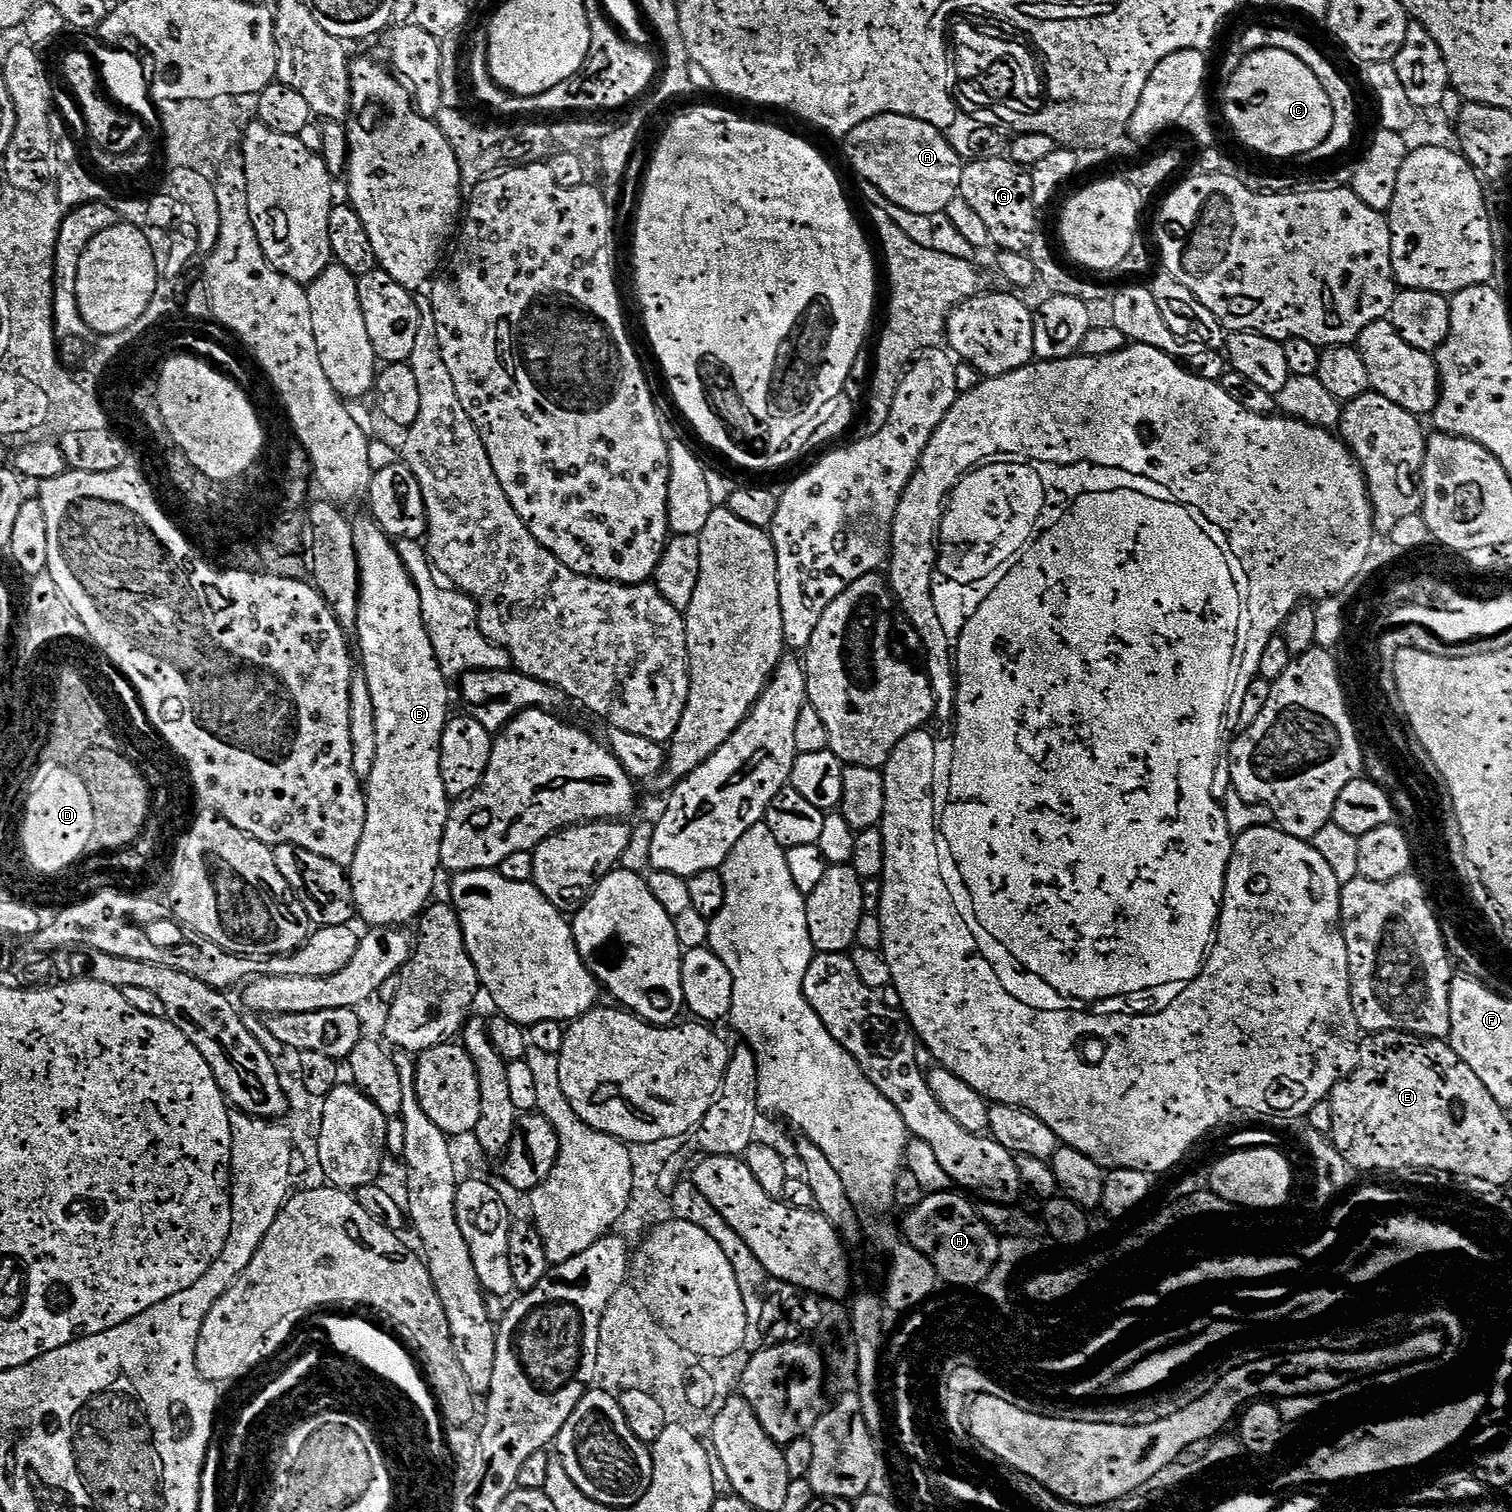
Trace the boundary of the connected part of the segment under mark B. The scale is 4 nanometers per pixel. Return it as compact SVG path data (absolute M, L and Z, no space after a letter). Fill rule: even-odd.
M372 518L356 520L352 530L354 546L359 552L360 571L359 608L354 632L360 635L358 656L364 659L362 673L368 679L370 697L373 698L377 754L373 772L366 781L368 805L362 842L358 842L358 854L354 854L354 862L347 873L359 919L364 919L365 925L374 928L408 926L428 907L436 888L436 875L442 872L440 855L444 828L448 825L450 797L443 782L440 747L450 719L450 680L440 669L431 636L424 624L422 595L416 589L403 558L392 549L393 541Z

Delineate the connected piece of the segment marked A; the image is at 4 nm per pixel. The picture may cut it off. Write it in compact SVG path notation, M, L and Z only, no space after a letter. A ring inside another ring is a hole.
M885 112L883 116L875 116L862 122L862 126L858 126L848 135L846 144L848 160L856 167L857 174L862 179L869 180L885 196L883 199L887 203L914 210L914 214L933 216L943 212L946 206L950 206L950 202L959 193L965 161L960 160L959 154L956 153L959 151L941 129L930 126L918 118Z

